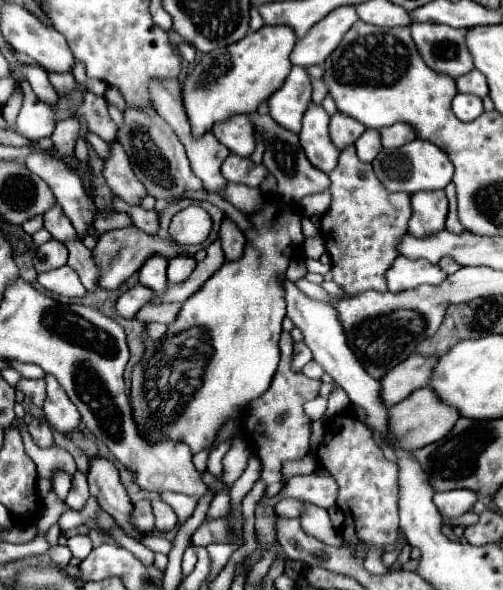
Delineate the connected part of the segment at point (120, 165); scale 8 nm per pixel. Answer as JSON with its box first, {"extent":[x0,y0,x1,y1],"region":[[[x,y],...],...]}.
{"extent":[104,140,146,204],"region":[[[118,140],[110,142],[110,154],[104,160],[104,178],[110,190],[116,196],[124,198],[128,204],[140,204],[140,200],[146,196],[146,190],[136,178],[126,152],[122,146],[118,146]]]}

